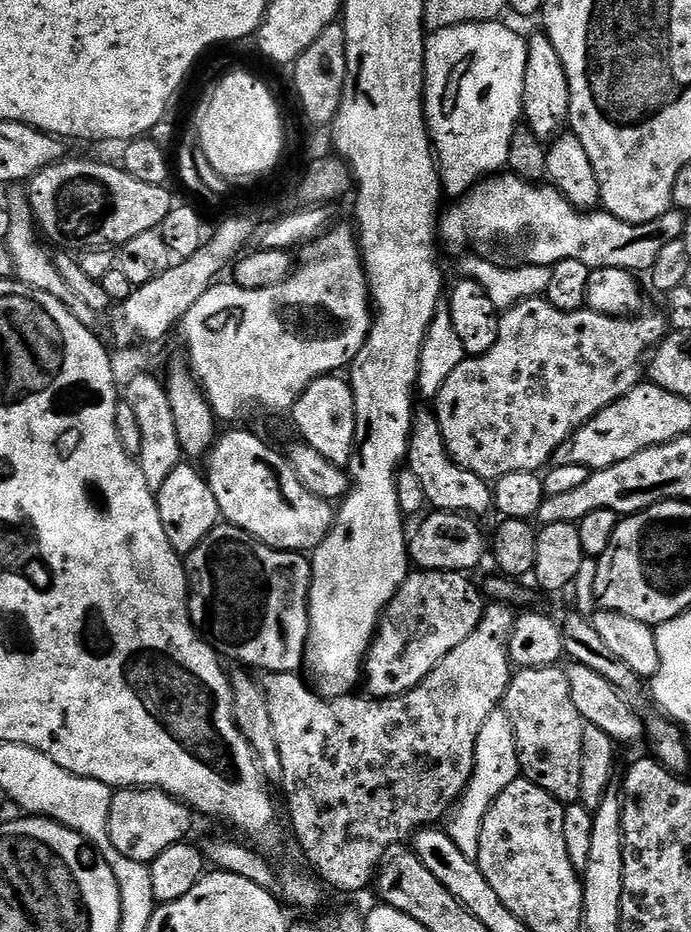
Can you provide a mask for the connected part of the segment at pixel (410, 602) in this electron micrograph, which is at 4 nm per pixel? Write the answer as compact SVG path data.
M409 571L392 601L385 606L364 658L362 684L375 699L389 700L391 696L402 696L418 686L454 646L466 642L466 638L474 634L486 600L481 589L477 585L476 589L468 579L463 572Z

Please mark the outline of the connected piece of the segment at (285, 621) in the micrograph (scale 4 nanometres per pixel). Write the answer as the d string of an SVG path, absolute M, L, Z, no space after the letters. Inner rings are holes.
M221 522L216 525L198 546L194 546L192 552L186 556L186 571L188 574L188 613L192 619L192 625L196 631L216 649L221 657L236 660L237 665L247 666L249 669L261 668L261 673L269 672L300 672L304 668L304 650L308 647L308 635L310 634L310 618L308 617L308 591L312 585L312 566L307 555L298 552L283 552L277 548L271 548L254 539L246 530L238 526Z

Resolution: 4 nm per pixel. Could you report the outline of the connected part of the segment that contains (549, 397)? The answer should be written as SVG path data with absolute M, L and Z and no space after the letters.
M546 298L522 300L513 308L507 309L500 317L498 342L494 342L494 346L490 346L490 350L486 350L486 354L465 358L450 374L450 378L446 378L446 386L442 386L440 393L434 397L434 404L436 404L434 405L434 411L438 422L442 426L442 438L446 442L446 450L452 455L452 461L465 468L467 472L478 474L489 482L495 482L498 478L502 478L502 474L514 474L514 470L540 472L551 461L553 454L558 450L558 446L562 446L562 442L566 442L566 438L573 436L587 420L594 418L594 414L606 410L606 406L610 406L621 400L626 394L630 394L630 390L634 390L636 385L645 379L646 357L664 339L666 320L661 313L659 316L656 312L643 312L641 311L631 318L603 316L587 310L559 312Z

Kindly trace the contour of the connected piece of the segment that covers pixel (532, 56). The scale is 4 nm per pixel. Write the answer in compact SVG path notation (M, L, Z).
M536 30L533 36L527 37L528 58L526 60L526 82L522 82L523 123L541 142L551 142L565 131L570 110L570 82L566 78L566 70L562 66L562 58L558 58L558 50L554 50L554 42Z

